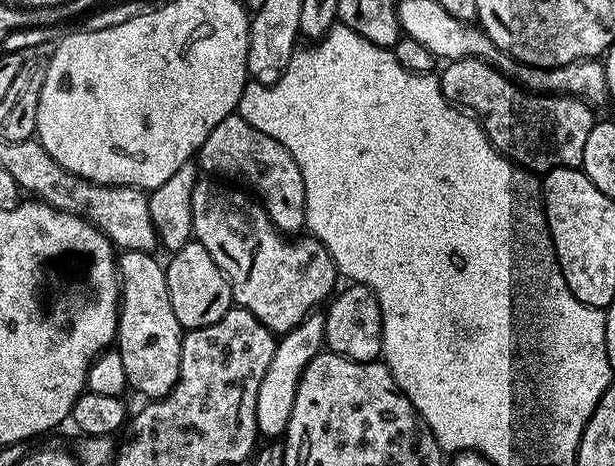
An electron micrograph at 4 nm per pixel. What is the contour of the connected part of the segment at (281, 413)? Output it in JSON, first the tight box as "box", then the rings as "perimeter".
{"box":[255,311,325,438],"perimeter":[[[321,311],[310,313],[308,317],[304,317],[291,331],[280,334],[275,347],[275,355],[271,355],[271,363],[267,363],[267,371],[263,371],[263,383],[259,383],[259,395],[255,398],[255,423],[257,424],[257,432],[262,438],[284,438],[289,426],[289,420],[291,419],[291,411],[295,407],[295,391],[299,387],[299,379],[303,375],[307,363],[311,363],[311,359],[315,359],[315,355],[322,352],[324,345],[325,314]]]}

